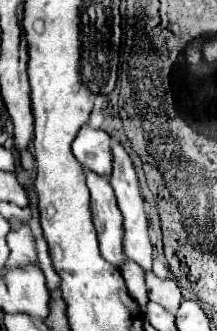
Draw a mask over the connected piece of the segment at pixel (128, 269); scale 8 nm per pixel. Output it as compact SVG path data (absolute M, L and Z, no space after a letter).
M125 260L122 265L121 274L126 282L130 296L137 302L144 315L146 305L149 302L145 284L145 273L140 270L138 264Z

